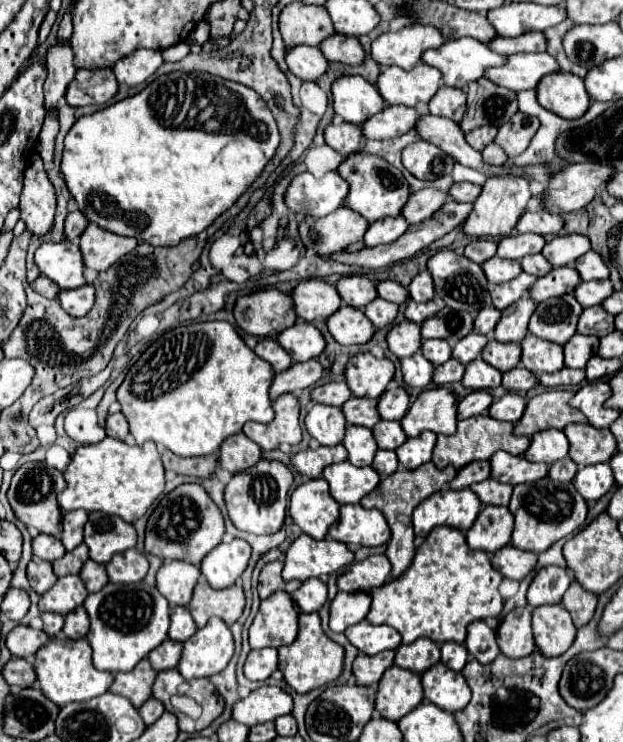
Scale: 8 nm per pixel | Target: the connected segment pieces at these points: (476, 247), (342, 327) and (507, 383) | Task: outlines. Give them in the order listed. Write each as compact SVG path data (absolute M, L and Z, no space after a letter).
M477 239L477 241L471 241L465 247L465 257L469 257L471 261L475 261L475 263L481 265L481 261L487 261L489 257L493 257L495 251L497 251L497 243L495 241Z
M341 305L327 319L327 327L329 327L329 333L333 335L333 339L341 345L367 343L375 333L373 323L363 315L363 311L349 307L349 305Z
M513 367L507 373L503 373L503 381L501 385L507 391L527 391L533 385L537 385L537 375L527 371L525 367Z

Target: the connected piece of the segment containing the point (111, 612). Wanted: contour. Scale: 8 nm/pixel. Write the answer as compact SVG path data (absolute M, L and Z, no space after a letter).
M107 583L99 593L87 595L83 607L91 617L87 641L93 647L93 665L101 671L131 671L143 657L147 657L149 651L167 639L169 603L157 587L149 587L145 583Z

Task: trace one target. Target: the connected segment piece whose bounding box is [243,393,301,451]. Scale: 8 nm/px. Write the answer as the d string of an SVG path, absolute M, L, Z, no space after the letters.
M283 393L275 401L275 419L271 423L247 423L243 433L251 437L261 449L277 449L281 443L295 445L301 441L299 401L293 393Z

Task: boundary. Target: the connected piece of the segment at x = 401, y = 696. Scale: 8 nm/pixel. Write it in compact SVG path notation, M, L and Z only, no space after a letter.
M391 665L377 689L377 705L375 709L381 717L389 721L399 721L403 715L413 711L423 701L421 677L417 673L409 673L397 665Z

